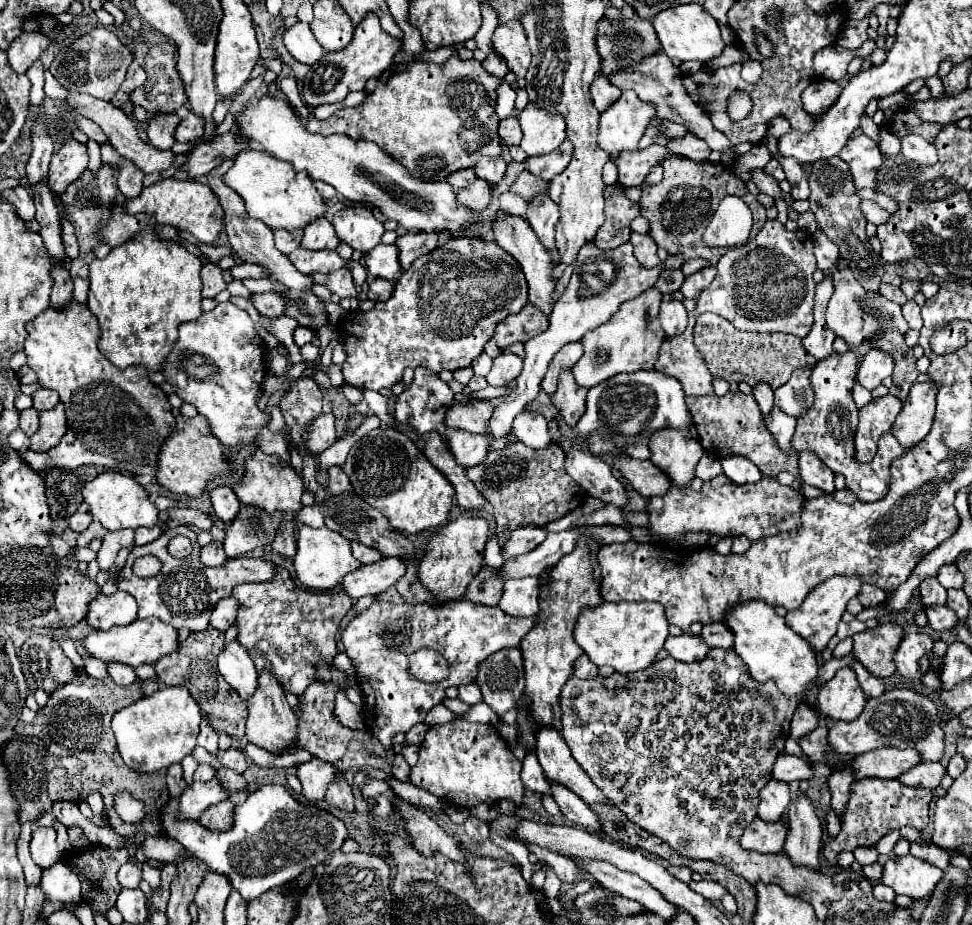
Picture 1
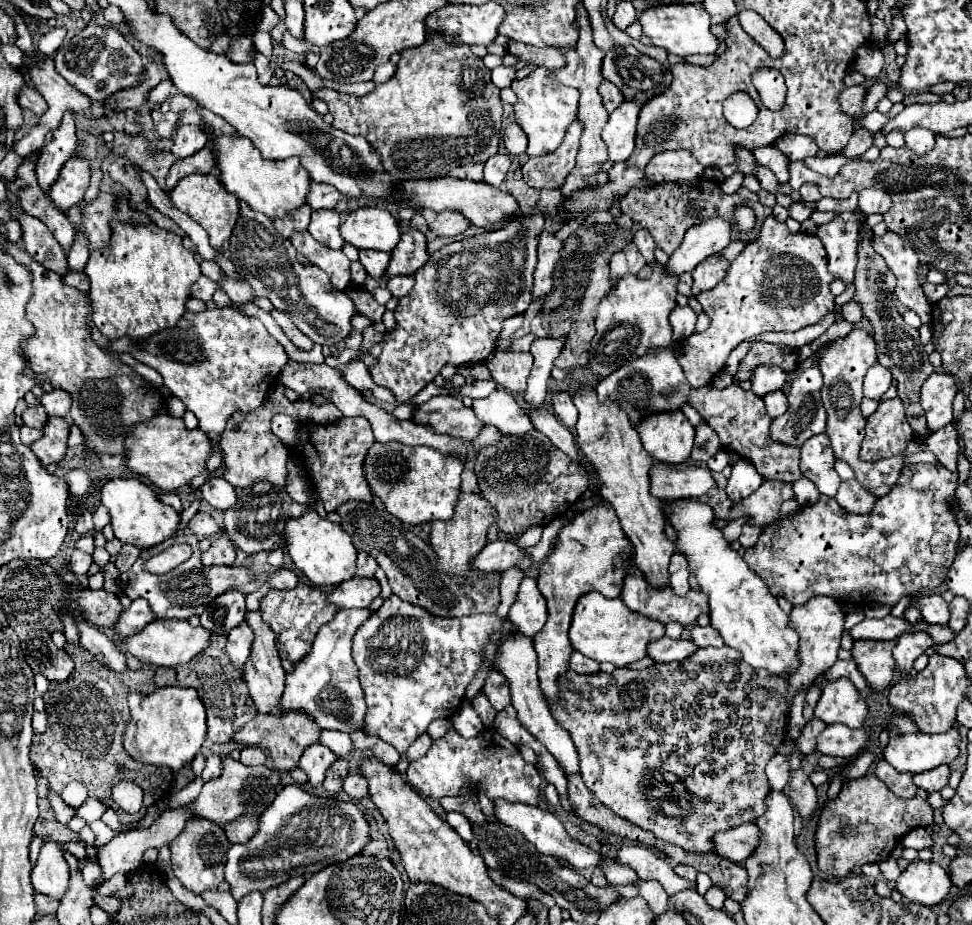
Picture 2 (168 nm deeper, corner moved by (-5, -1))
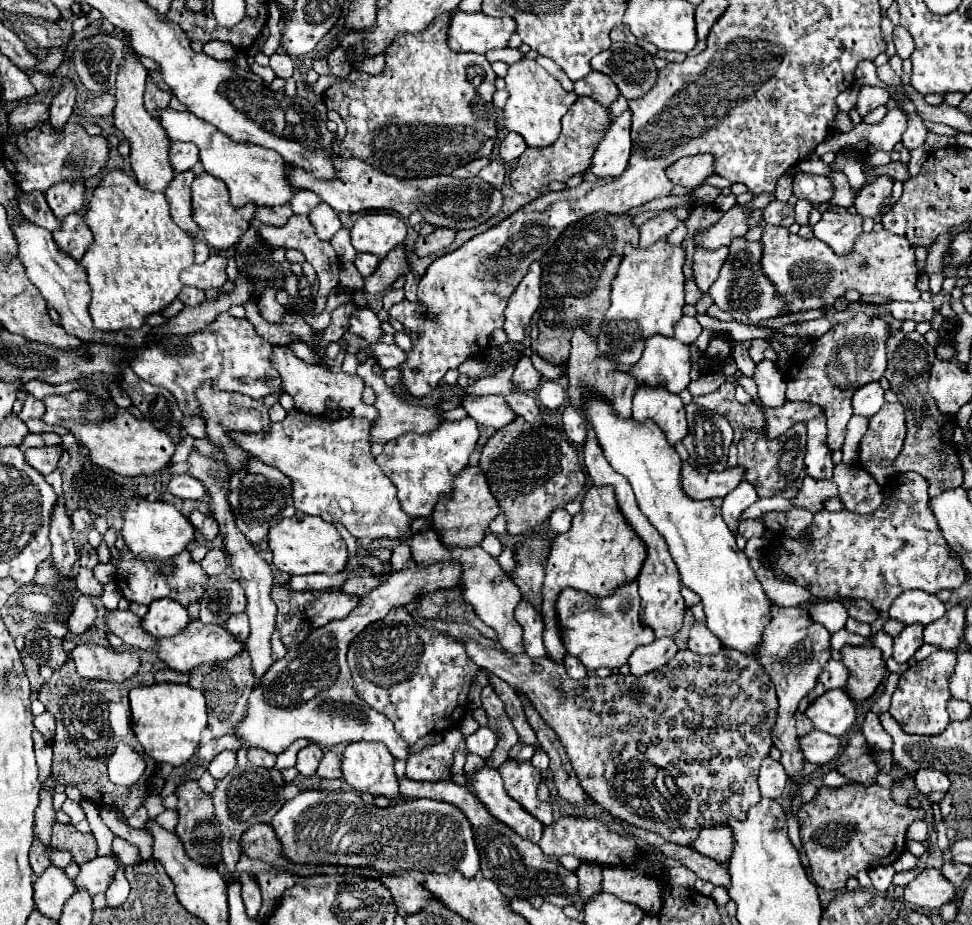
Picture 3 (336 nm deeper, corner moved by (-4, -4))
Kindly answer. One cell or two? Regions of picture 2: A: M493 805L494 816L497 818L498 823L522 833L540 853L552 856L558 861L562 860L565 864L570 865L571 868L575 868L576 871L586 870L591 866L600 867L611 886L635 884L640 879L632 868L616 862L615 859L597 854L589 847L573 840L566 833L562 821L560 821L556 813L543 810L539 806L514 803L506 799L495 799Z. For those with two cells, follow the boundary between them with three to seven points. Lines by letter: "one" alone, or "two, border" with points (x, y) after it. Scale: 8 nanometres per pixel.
A: one

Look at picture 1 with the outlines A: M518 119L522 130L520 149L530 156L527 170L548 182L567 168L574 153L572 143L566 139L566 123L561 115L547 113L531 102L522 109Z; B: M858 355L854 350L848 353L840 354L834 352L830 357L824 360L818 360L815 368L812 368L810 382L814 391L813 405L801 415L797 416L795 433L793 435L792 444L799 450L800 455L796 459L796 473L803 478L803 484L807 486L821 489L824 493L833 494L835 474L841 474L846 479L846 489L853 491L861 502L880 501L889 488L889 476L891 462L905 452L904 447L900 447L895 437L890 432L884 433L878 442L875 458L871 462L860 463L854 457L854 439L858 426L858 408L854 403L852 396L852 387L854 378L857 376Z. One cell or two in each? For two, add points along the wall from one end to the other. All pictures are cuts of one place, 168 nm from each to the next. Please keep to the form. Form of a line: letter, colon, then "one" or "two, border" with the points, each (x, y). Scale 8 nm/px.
A: two, border (566, 139), (554, 150), (530, 156)
B: two, border (800, 452), (802, 450), (811, 450), (834, 474)

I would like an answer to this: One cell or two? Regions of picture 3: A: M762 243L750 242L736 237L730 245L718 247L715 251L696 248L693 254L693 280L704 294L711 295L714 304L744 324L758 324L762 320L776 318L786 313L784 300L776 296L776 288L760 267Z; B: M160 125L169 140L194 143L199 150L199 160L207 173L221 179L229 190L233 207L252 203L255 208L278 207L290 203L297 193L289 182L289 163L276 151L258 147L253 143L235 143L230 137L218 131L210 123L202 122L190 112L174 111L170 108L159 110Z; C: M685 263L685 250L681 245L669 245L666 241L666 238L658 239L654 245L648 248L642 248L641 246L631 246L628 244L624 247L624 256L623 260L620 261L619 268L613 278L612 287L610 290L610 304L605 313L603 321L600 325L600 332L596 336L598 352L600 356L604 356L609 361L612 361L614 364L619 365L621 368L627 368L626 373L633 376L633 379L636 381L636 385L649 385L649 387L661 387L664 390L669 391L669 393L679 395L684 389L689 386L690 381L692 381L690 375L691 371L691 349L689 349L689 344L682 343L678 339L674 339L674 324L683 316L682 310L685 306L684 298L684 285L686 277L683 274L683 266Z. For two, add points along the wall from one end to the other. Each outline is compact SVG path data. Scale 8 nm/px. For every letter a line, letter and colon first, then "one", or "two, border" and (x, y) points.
A: two, border (728, 246), (726, 259), (718, 276), (709, 287), (708, 292)
B: one
C: two, border (673, 338), (660, 334), (649, 336), (645, 340), (642, 353), (638, 359), (627, 368)

